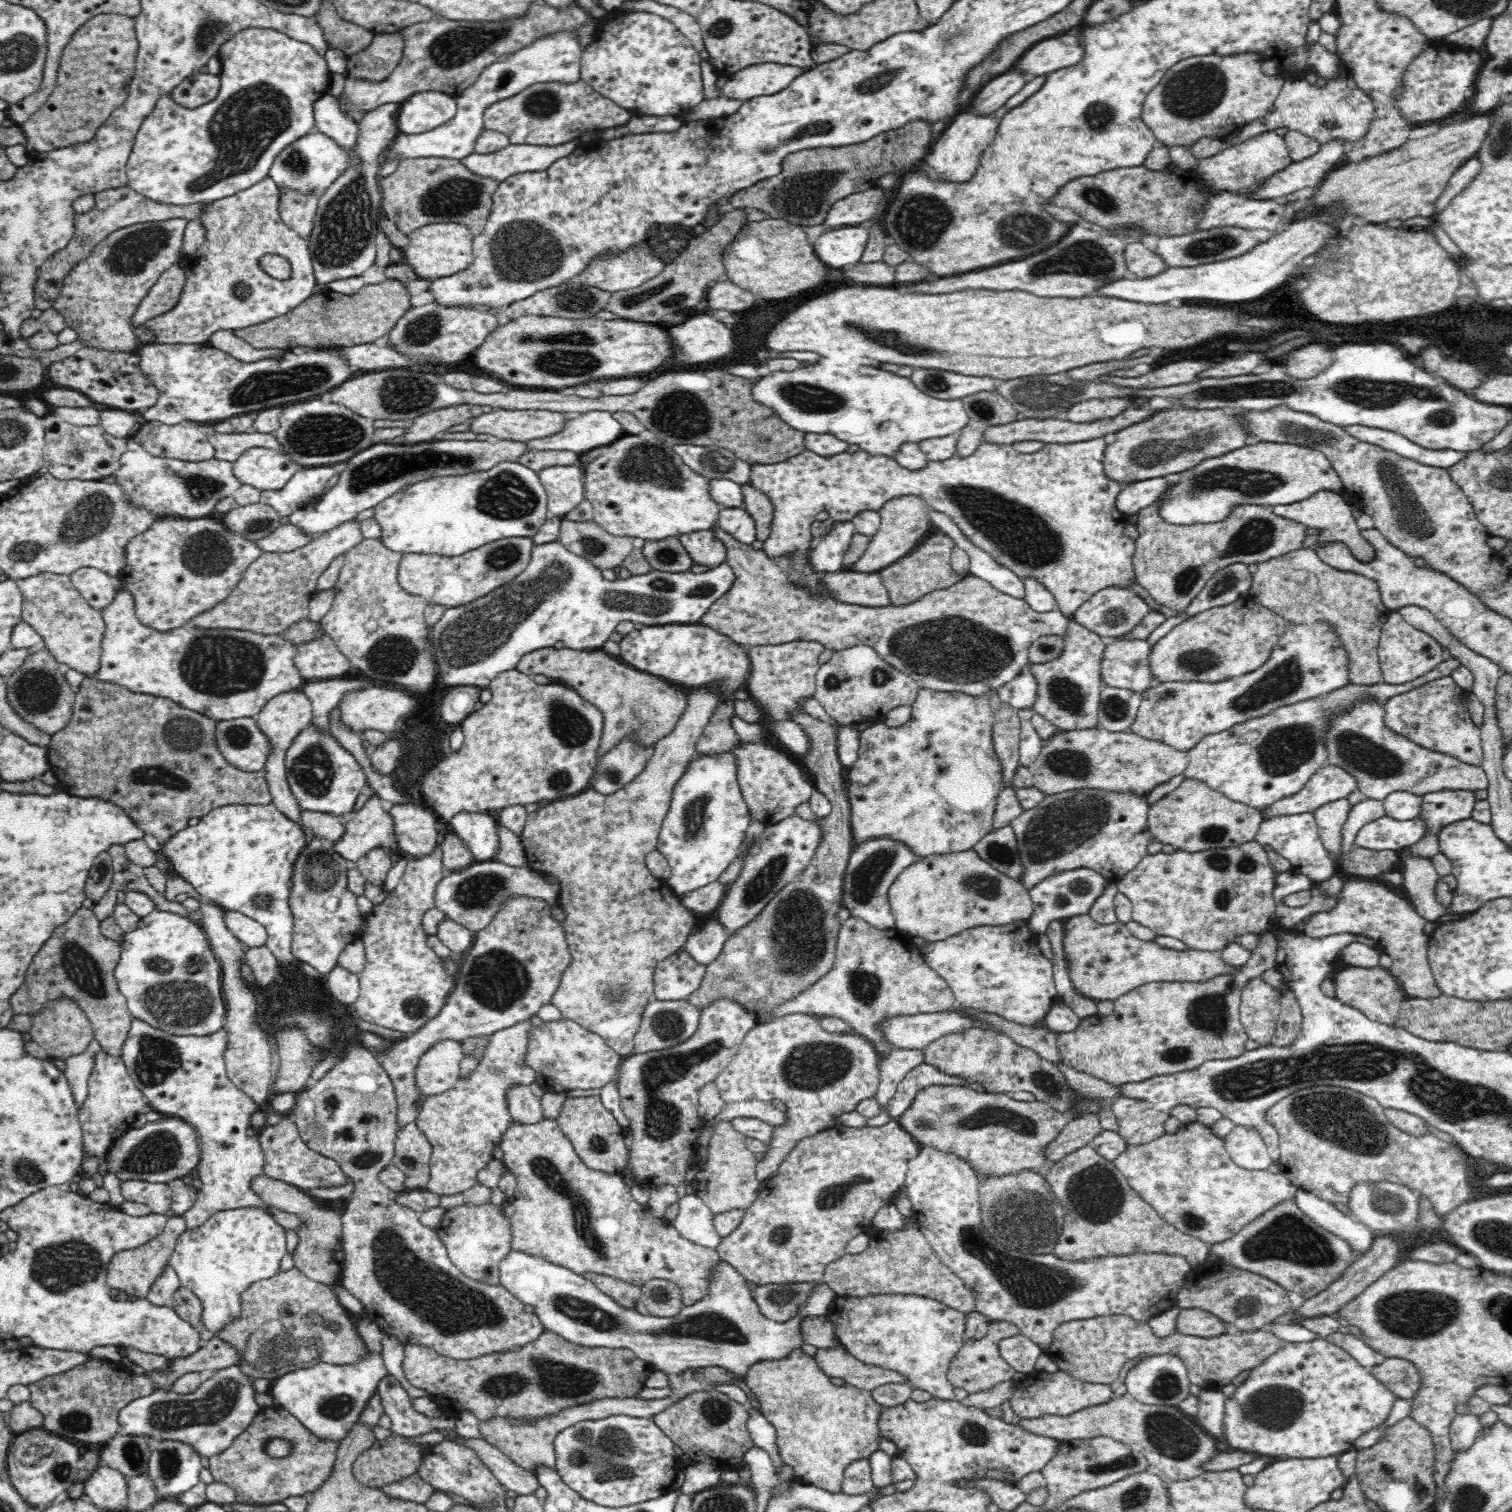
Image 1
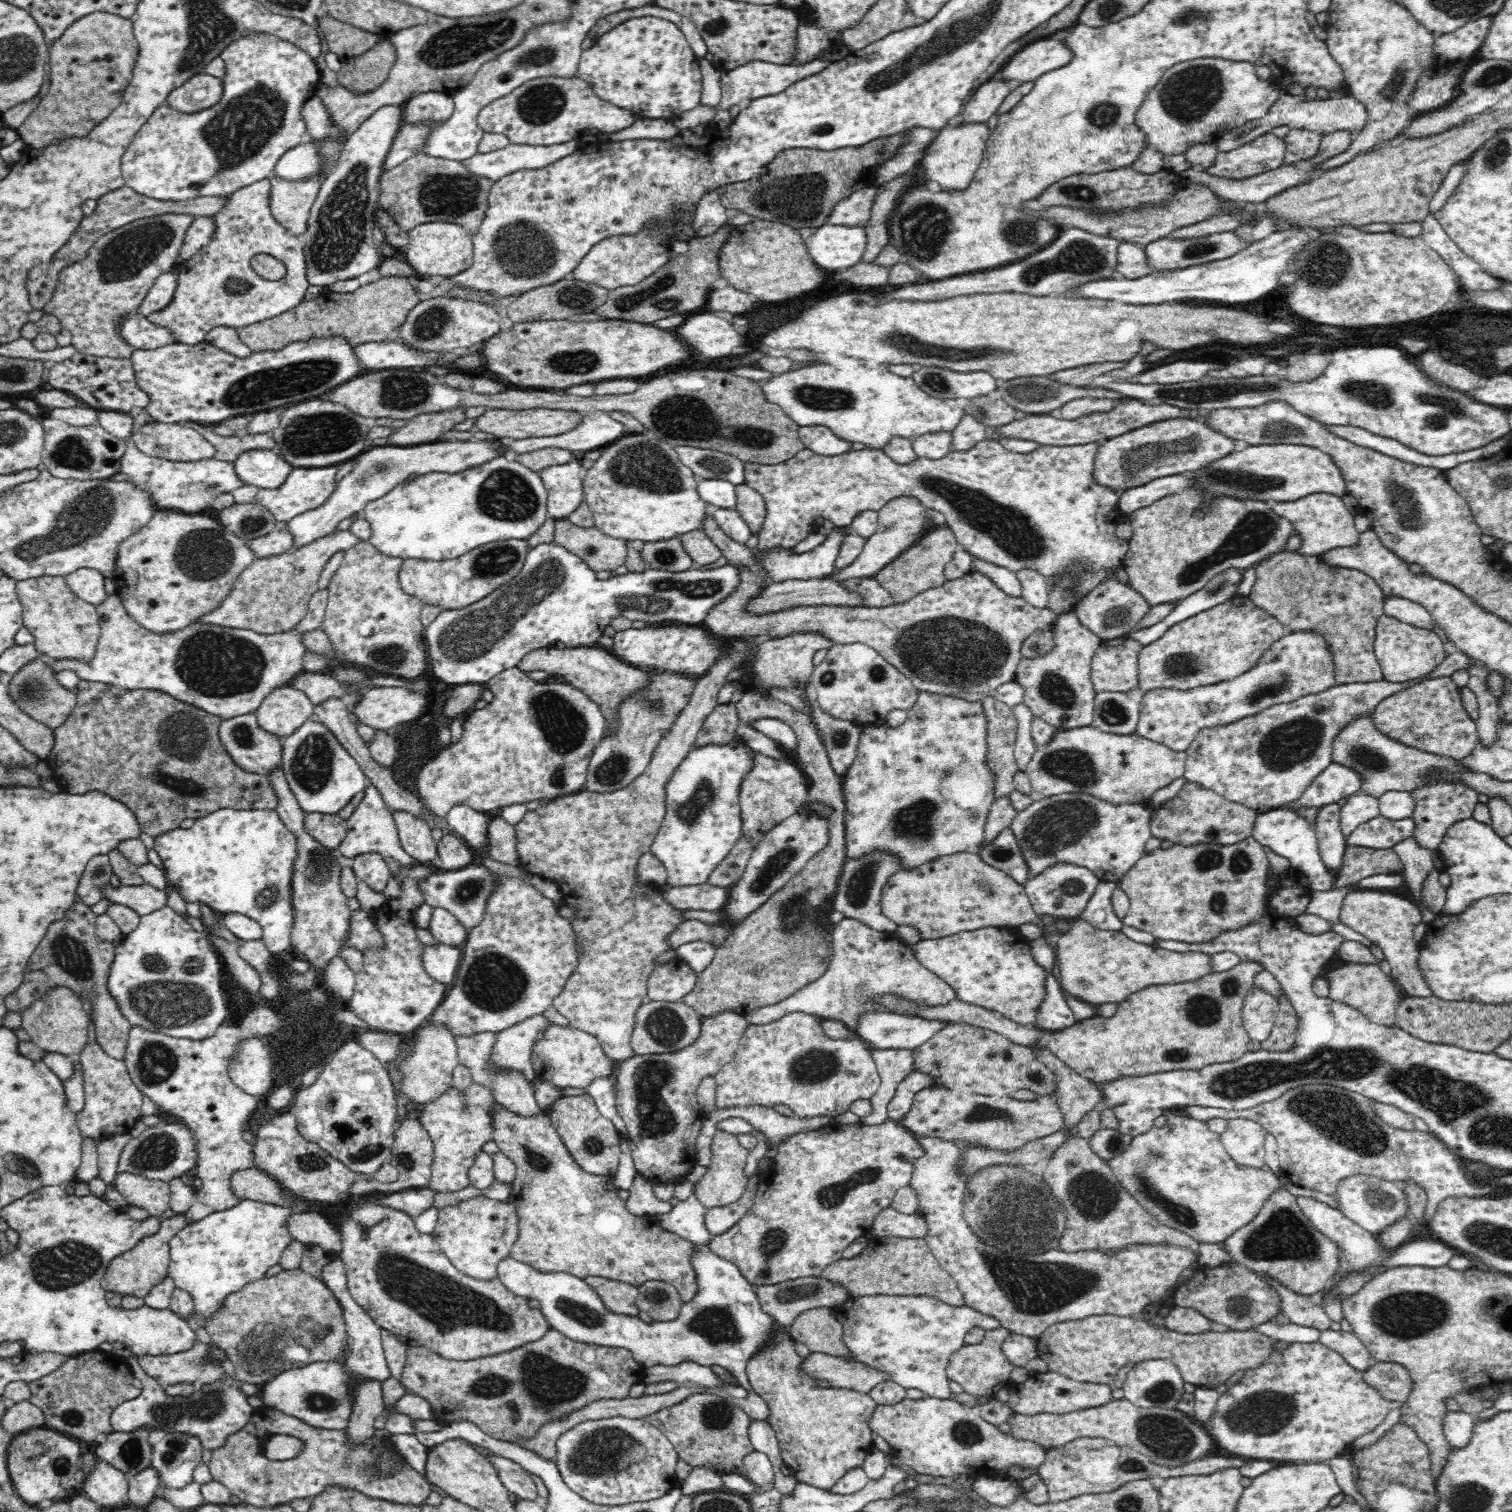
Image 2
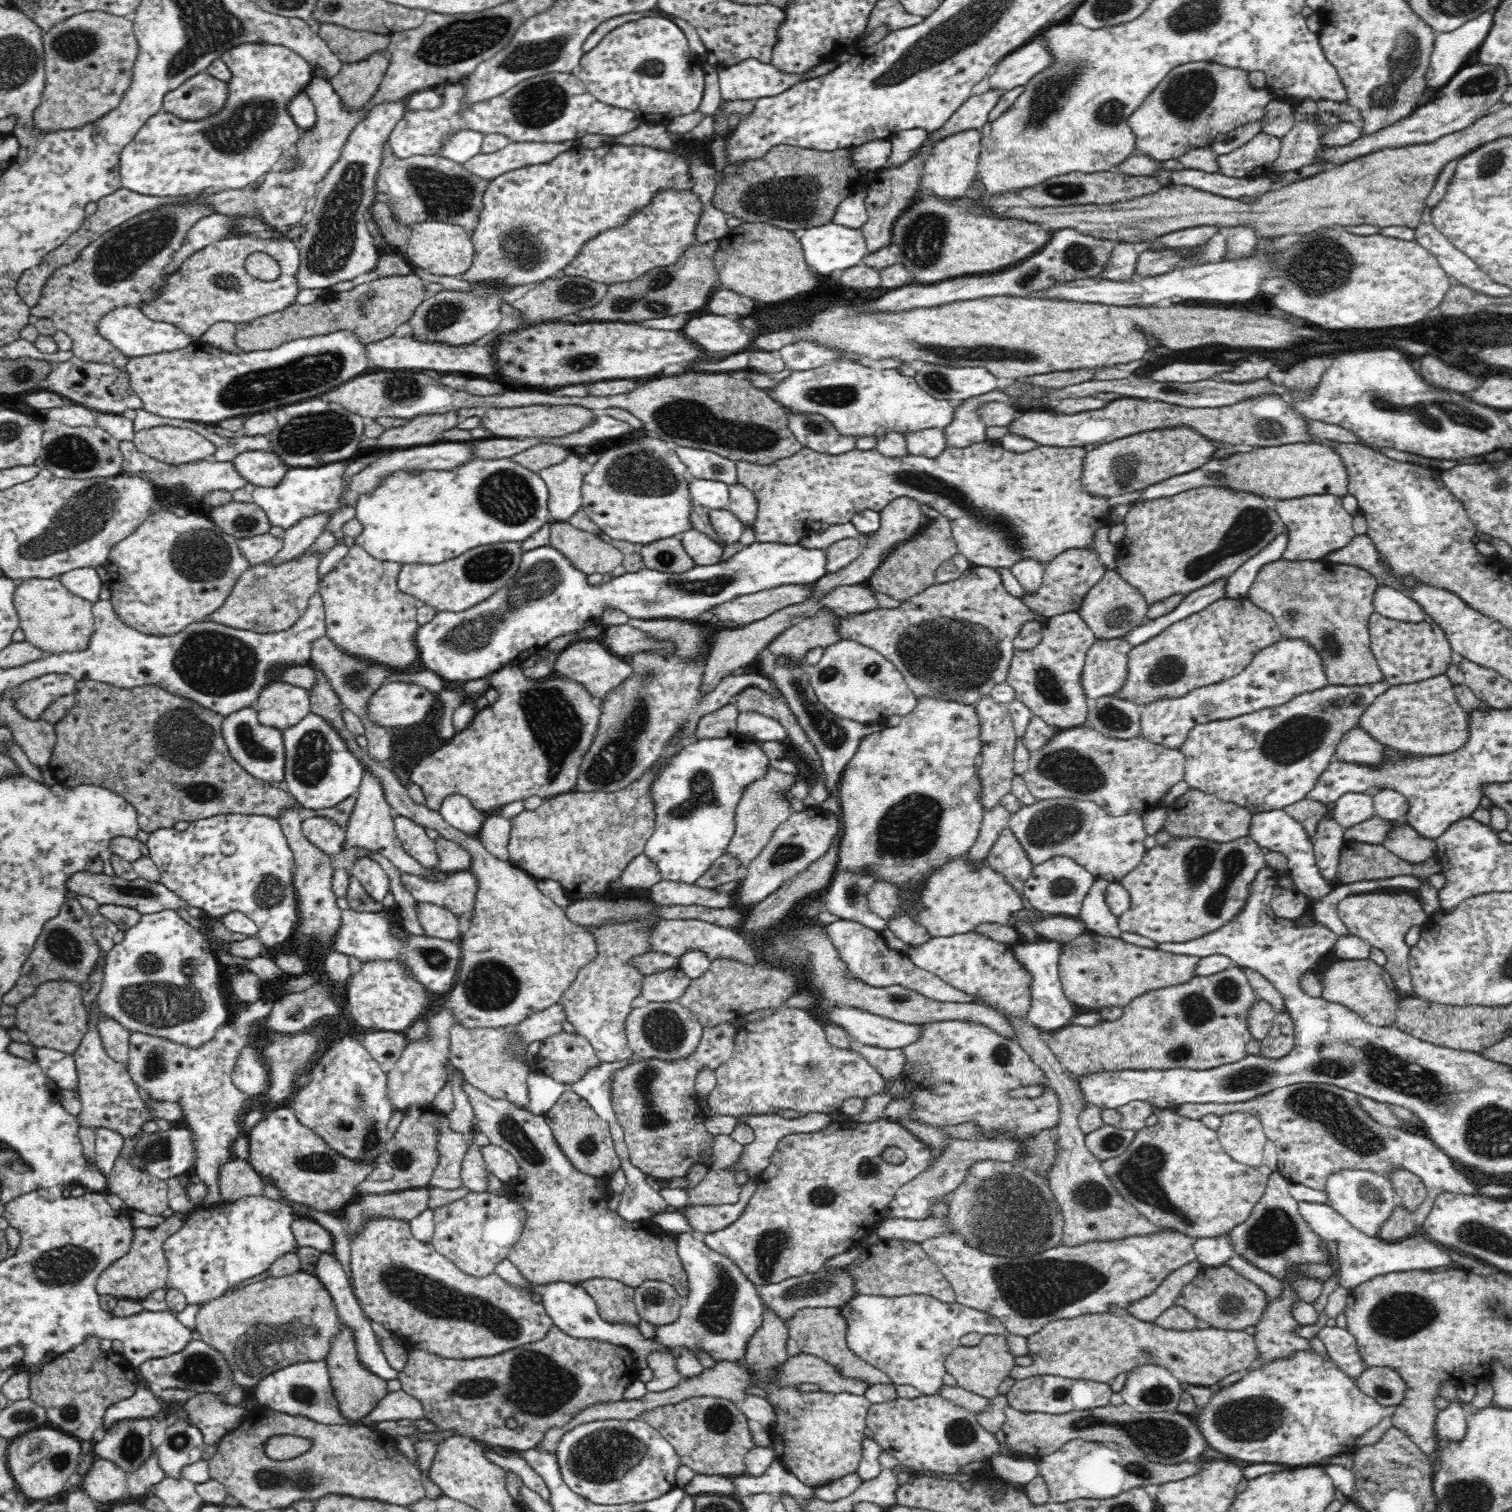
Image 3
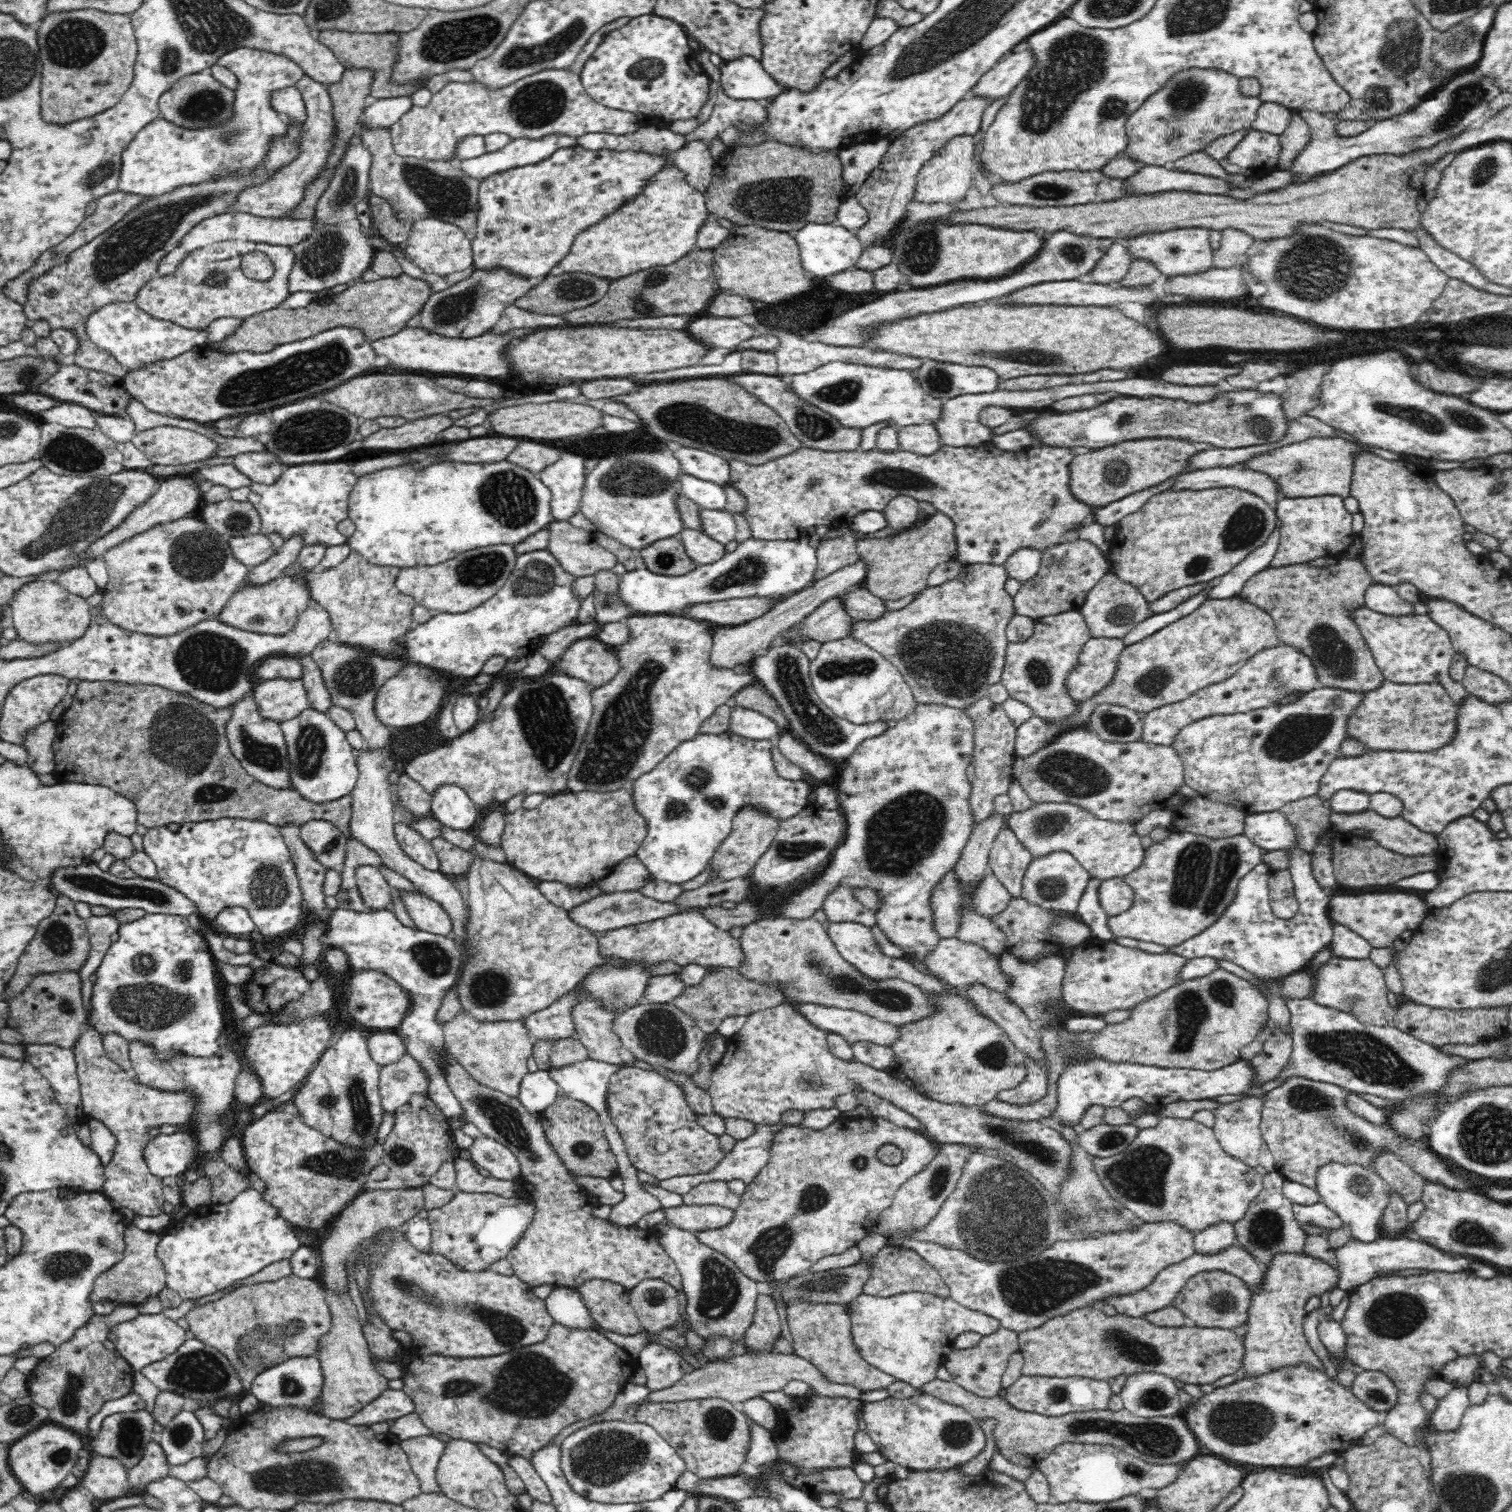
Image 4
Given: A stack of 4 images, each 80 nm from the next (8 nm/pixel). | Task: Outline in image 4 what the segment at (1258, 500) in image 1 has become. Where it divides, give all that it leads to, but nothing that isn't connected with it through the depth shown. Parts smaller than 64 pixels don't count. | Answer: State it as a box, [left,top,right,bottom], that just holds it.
[1240,438,1364,498]

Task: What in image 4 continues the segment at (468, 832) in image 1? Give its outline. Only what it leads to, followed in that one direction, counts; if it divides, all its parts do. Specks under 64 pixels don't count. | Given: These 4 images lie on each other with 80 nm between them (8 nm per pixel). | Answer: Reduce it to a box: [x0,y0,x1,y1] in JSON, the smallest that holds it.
[431,785,480,832]

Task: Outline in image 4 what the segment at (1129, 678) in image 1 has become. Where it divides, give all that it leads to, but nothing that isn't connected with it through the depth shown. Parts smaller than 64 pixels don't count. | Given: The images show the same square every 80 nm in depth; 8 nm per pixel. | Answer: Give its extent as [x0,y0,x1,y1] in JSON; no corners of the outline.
[1065,637,1127,701]

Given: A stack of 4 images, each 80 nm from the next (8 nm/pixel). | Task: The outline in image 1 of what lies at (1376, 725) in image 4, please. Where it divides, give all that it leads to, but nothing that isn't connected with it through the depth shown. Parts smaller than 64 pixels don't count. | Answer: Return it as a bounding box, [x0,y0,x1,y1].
[1384,675,1483,767]

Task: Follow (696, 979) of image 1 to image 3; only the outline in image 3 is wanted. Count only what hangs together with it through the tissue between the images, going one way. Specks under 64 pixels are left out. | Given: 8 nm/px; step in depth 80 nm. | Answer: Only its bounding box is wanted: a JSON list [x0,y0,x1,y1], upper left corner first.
[642,965,692,1002]

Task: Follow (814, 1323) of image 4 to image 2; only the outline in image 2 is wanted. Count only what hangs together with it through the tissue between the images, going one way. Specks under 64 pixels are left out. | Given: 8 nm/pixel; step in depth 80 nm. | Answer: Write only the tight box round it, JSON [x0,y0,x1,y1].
[788,1307,851,1358]

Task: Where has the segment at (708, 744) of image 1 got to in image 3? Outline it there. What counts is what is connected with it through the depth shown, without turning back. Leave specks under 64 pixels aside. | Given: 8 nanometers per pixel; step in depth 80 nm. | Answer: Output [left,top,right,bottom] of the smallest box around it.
[694,703,739,740]

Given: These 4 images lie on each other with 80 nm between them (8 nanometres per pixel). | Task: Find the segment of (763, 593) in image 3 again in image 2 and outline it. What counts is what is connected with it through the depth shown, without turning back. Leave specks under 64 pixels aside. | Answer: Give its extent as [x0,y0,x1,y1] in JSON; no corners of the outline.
[747,578,862,612]

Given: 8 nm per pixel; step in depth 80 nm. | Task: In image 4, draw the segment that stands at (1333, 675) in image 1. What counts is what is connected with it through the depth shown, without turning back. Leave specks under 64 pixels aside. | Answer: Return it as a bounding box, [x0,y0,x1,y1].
[1141,643,1320,746]

